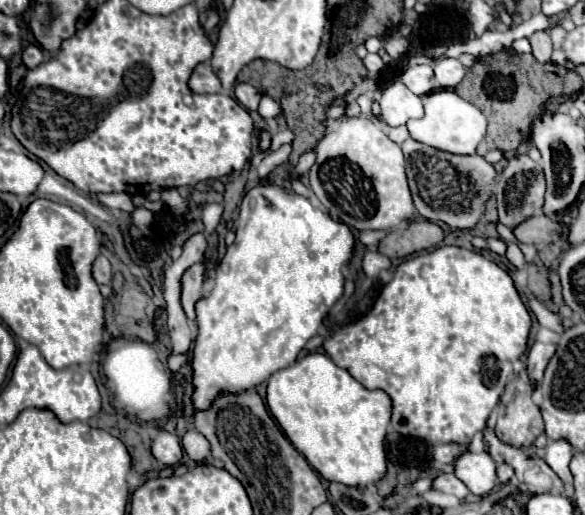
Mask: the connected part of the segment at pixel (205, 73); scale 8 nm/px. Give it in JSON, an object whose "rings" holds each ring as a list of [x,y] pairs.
{"rings":[[[203,61],[193,69],[193,73],[189,77],[189,89],[193,93],[201,93],[201,95],[203,93],[221,93],[221,89],[223,89],[221,81],[213,73],[209,61]]]}

